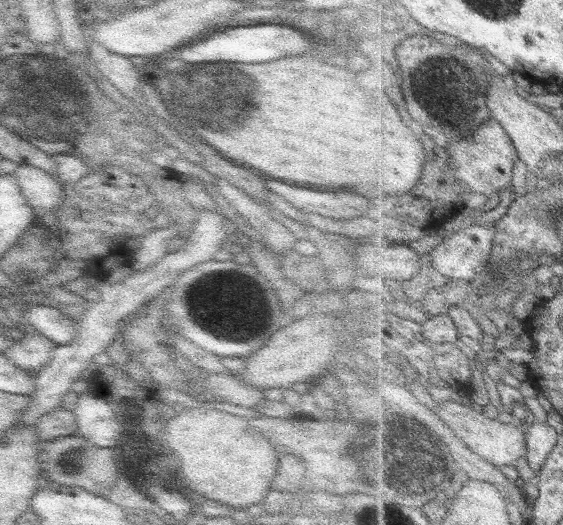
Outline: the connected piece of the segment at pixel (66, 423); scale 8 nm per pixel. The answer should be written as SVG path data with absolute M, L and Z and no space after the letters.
M62 407L46 413L38 422L38 439L50 443L58 437L67 437L77 433L77 418L74 411Z

